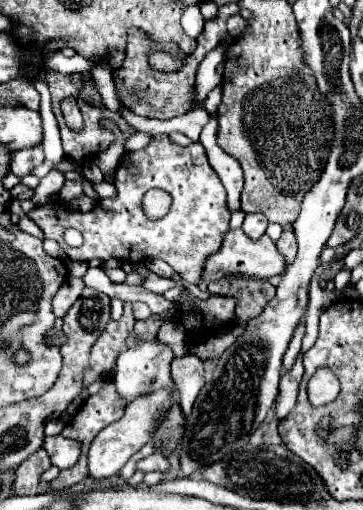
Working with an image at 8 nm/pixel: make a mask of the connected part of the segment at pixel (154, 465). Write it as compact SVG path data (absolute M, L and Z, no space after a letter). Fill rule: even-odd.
M154 452L154 454L150 454L148 458L142 458L142 460L136 464L136 470L142 470L144 474L146 474L146 472L166 472L168 466L170 466L170 464L168 464L166 456L160 454L160 452Z

